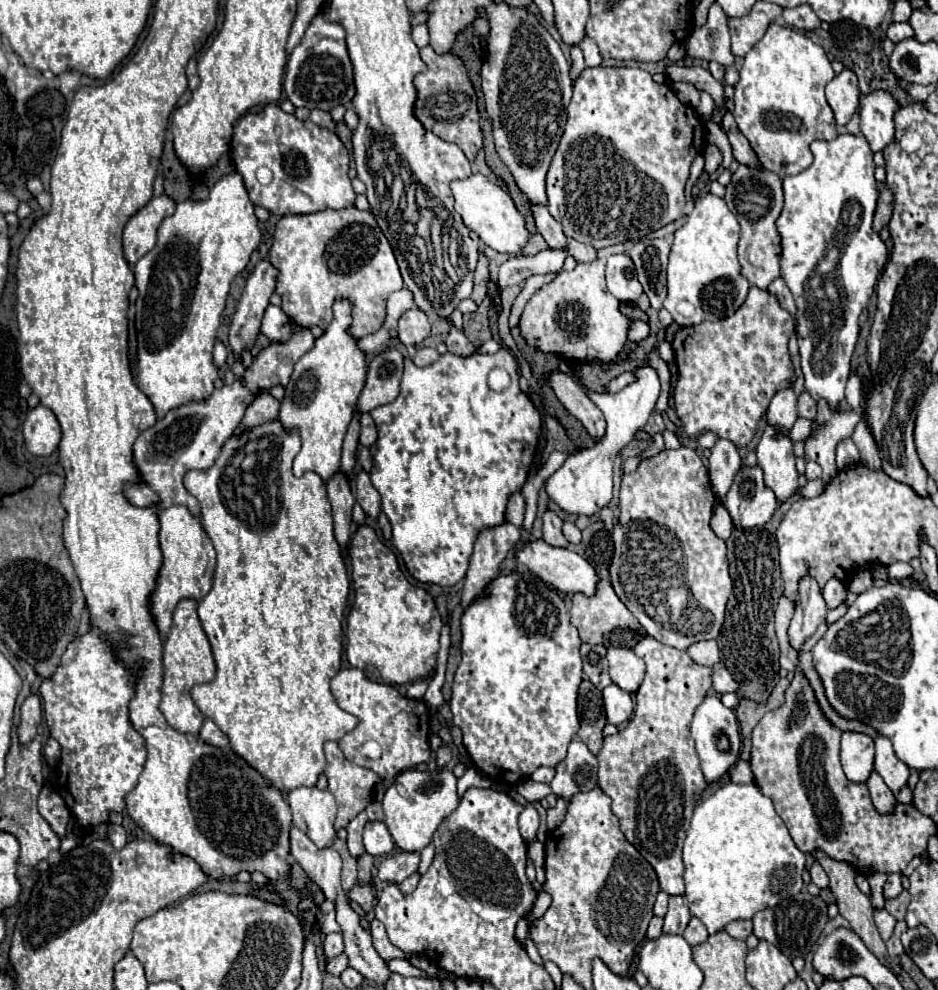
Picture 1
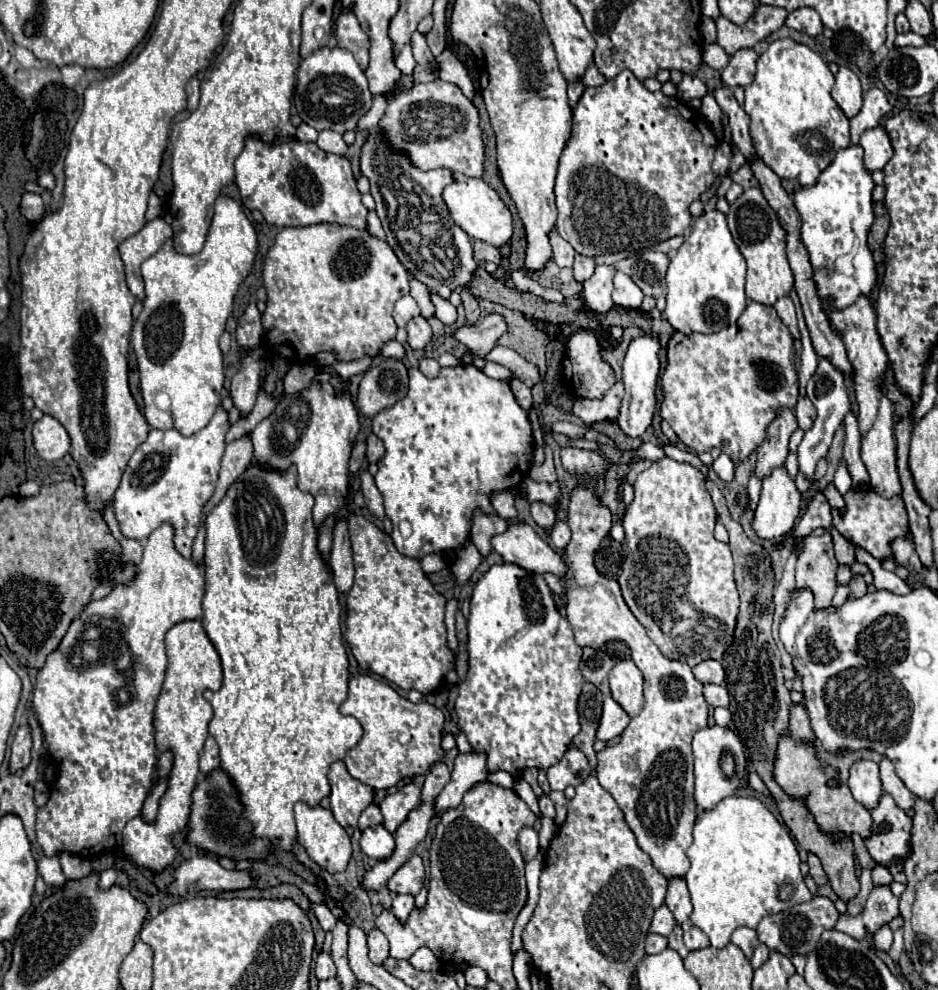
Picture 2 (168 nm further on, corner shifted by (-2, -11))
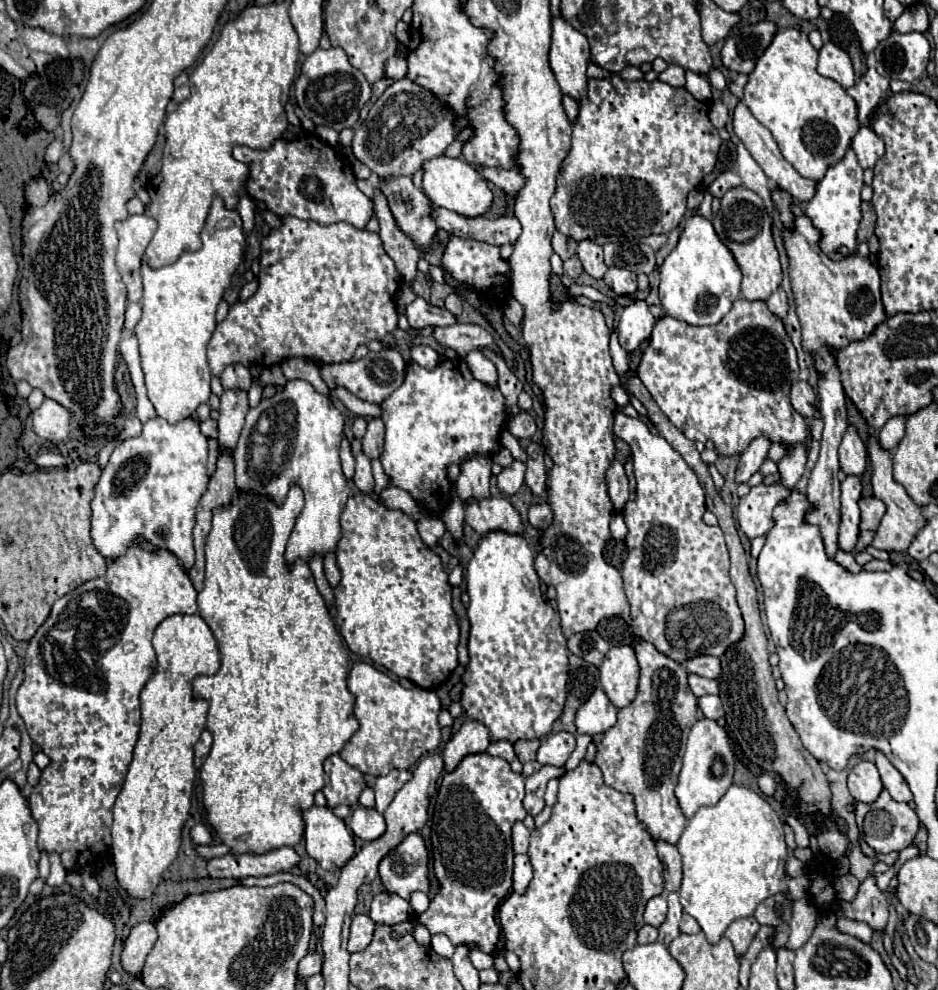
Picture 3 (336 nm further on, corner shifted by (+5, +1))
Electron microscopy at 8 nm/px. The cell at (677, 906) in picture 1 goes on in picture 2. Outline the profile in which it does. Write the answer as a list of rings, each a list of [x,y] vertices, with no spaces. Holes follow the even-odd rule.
[[[673,878],[669,880],[667,896],[665,896],[665,906],[673,912],[673,918],[677,926],[683,926],[689,916],[691,916],[691,900],[689,900],[689,890],[683,878]]]

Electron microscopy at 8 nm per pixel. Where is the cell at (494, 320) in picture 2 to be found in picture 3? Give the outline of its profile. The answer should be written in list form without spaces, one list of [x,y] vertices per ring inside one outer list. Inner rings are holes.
[[[416,298],[406,308],[406,318],[412,328],[426,328],[426,326],[450,326],[456,318],[446,308],[436,308],[428,304],[424,298]]]

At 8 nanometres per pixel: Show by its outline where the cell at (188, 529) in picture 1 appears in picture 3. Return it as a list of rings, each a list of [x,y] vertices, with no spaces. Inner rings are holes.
[[[130,546],[124,556],[108,564],[106,576],[88,580],[74,592],[56,600],[48,620],[38,628],[32,640],[28,640],[24,682],[16,692],[16,706],[30,738],[50,758],[50,764],[42,770],[40,782],[34,786],[28,800],[32,816],[40,826],[38,848],[48,854],[60,854],[66,882],[74,890],[84,888],[82,866],[90,864],[110,846],[114,800],[122,790],[140,732],[138,696],[156,672],[152,634],[164,618],[196,612],[196,590],[178,558],[168,550],[148,552],[142,546]],[[102,596],[110,600],[108,606],[100,604]],[[130,642],[134,646],[130,646]]]

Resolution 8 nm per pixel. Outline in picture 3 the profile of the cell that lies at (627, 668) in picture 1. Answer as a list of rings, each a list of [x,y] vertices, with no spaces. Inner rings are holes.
[[[614,646],[604,656],[600,684],[616,708],[628,706],[636,698],[640,666],[632,646]]]

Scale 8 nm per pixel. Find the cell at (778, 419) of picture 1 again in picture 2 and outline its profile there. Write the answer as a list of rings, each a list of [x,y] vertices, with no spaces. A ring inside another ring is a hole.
[[[781,408],[775,416],[775,420],[769,424],[767,428],[767,438],[761,444],[761,448],[757,448],[757,466],[755,466],[755,474],[759,478],[765,478],[773,468],[779,468],[787,454],[789,454],[789,438],[791,434],[797,430],[797,420],[793,410],[789,408]]]

